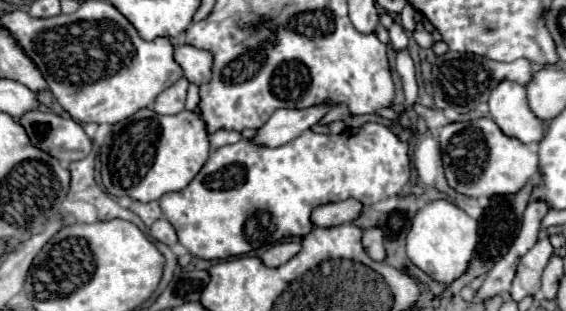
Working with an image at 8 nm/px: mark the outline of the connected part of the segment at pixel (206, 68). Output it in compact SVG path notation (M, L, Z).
M181 45L175 47L175 61L183 67L185 79L189 79L195 85L207 83L211 79L213 55L209 55L209 51L197 49L193 45Z

